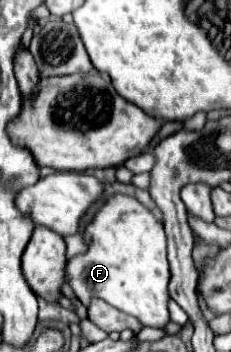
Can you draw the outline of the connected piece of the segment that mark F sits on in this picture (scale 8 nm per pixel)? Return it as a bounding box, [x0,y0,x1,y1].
[67,195,171,327]

